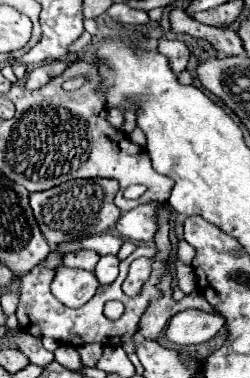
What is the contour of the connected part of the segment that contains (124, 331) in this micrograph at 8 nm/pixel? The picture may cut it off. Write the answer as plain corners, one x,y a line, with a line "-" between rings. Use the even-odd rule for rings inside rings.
138,246
126,260
120,262
120,274
118,278
108,284
108,286
100,286
98,292
92,296
90,302
86,302
82,308
68,308
64,304
60,304
60,300
56,300
56,296
50,292
50,284
52,284
52,278
54,278
54,270
46,268
44,264
38,264
34,266
28,274
24,274
20,278
20,294
18,294
18,310
16,310
16,318
20,322
20,330
36,336
36,338
54,338
56,342
60,344
66,344
66,346
84,346
84,344
90,344
90,342
100,342
104,346
120,346
120,344
126,344
132,340
132,336
136,334
138,330
138,322
140,322
140,316
144,314
148,302
156,296
158,288
158,280
162,276
162,270
164,270
164,264
160,264
158,260
152,262
152,272
150,272
150,278
146,280
146,284
142,286
140,294
138,296
126,296
122,292
122,282
128,274
128,266
132,260
140,258
140,256
146,256
146,258
154,258
156,254
156,248
154,246
-
108,300
120,300
124,304
124,314
118,318
118,320
108,320
104,318
104,304

